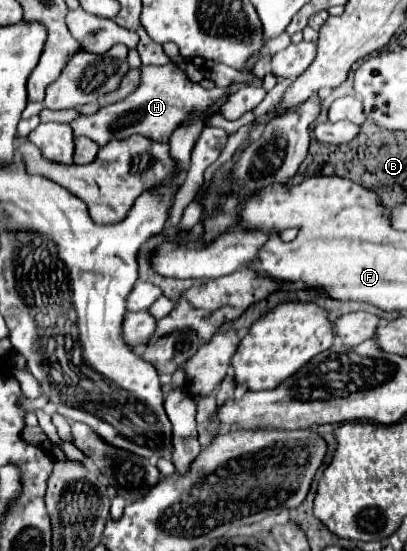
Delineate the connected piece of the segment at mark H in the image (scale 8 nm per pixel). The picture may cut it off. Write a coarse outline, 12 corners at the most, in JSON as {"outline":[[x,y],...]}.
{"outline":[[175,64],[141,66],[133,94],[71,122],[99,146],[169,142],[245,82],[210,90]]}

